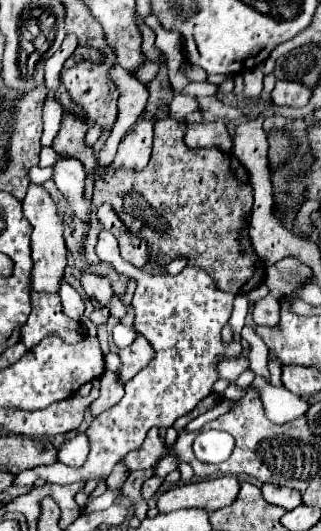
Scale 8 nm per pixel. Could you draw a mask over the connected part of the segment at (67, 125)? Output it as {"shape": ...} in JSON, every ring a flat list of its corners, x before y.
{"shape":[[65,113,61,119,61,129,53,139,53,149,63,155,73,155,83,163,87,171,93,171,97,167,97,159,93,157,91,147,83,143,85,131,87,131,87,125,81,119,77,119,71,113]]}

